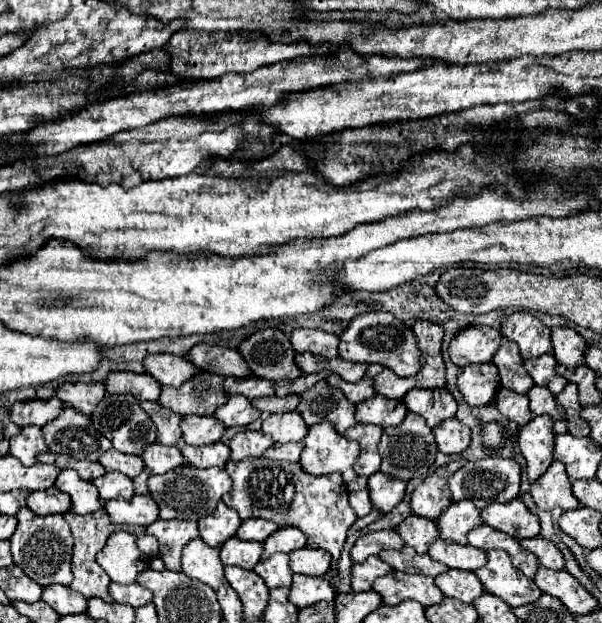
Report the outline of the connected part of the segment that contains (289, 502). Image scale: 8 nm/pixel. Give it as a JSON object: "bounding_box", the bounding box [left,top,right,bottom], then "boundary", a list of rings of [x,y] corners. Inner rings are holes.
{"bounding_box":[223,458,357,576],"boundary":[[[247,458],[225,464],[225,472],[233,480],[233,490],[223,496],[223,502],[237,510],[241,520],[247,518],[265,518],[275,522],[279,528],[297,526],[307,536],[309,548],[325,548],[331,552],[331,576],[335,576],[339,554],[345,546],[347,532],[357,520],[353,508],[347,500],[347,486],[343,484],[341,474],[311,476],[305,474],[295,462],[279,462],[267,458]]]}

